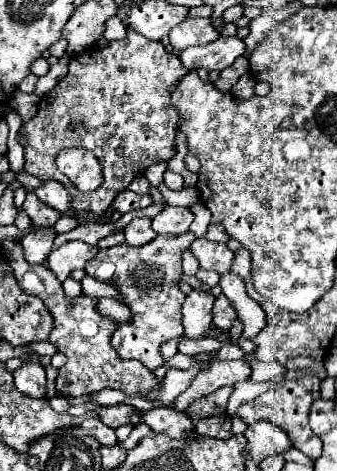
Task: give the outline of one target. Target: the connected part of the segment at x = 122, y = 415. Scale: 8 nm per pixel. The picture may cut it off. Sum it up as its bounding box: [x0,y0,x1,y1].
[68,403,143,429]

